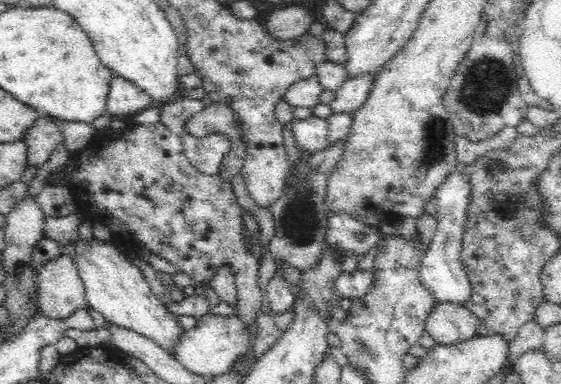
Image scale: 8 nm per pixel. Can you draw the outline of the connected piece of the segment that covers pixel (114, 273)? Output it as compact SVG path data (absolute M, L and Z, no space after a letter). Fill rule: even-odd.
M79 238L74 242L73 262L84 285L88 308L93 308L108 323L149 337L174 357L174 345L185 329L175 321L177 316L169 313L168 307L155 298L141 271L124 257L124 250L117 244L95 238L89 243Z

